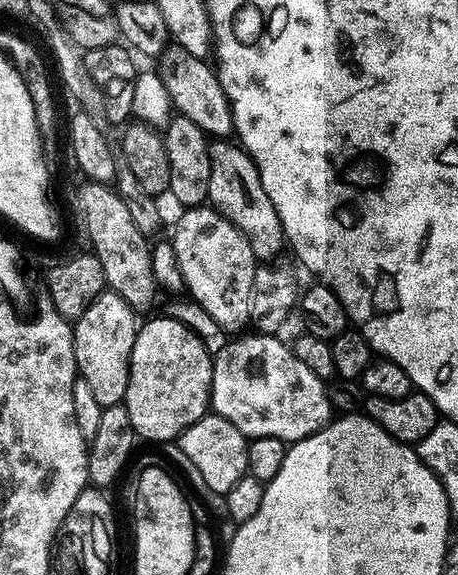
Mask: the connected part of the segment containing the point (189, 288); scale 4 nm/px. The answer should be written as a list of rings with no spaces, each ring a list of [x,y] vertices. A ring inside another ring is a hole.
[[[212,206],[191,207],[180,213],[171,242],[188,298],[207,309],[227,333],[244,332],[250,326],[251,281],[259,266],[259,260],[251,253],[251,245],[247,245],[247,237]]]

